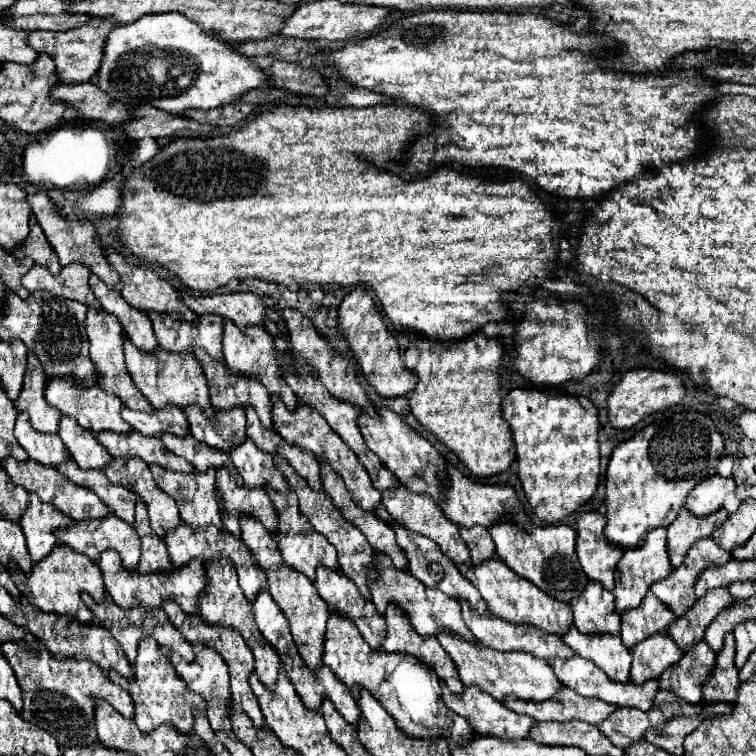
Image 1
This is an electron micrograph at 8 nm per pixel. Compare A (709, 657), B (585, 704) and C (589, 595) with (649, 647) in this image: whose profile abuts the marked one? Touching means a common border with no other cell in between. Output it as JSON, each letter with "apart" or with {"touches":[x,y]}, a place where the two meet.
{"A":{"touches":[672,665]},"B":"apart","C":"apart"}

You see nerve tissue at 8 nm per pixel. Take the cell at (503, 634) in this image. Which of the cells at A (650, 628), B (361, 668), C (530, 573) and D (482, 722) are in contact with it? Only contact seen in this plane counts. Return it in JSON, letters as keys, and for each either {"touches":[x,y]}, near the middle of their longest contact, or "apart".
{"A":"apart","B":"apart","C":"apart","D":"apart"}

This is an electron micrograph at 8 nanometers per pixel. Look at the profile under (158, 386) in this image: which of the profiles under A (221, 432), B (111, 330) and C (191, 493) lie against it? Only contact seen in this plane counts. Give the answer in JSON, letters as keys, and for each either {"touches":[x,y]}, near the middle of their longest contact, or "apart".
{"A":{"touches":[201,412]},"B":{"touches":[132,377]},"C":"apart"}

